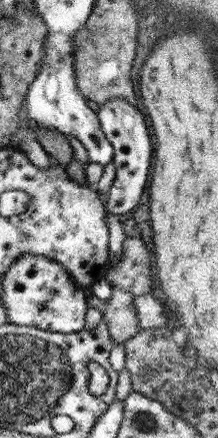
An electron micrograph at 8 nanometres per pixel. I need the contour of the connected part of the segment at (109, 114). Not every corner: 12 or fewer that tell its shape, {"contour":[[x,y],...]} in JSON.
{"contour":[[111,99],[97,112],[114,148],[106,210],[133,211],[151,168],[141,111]]}

